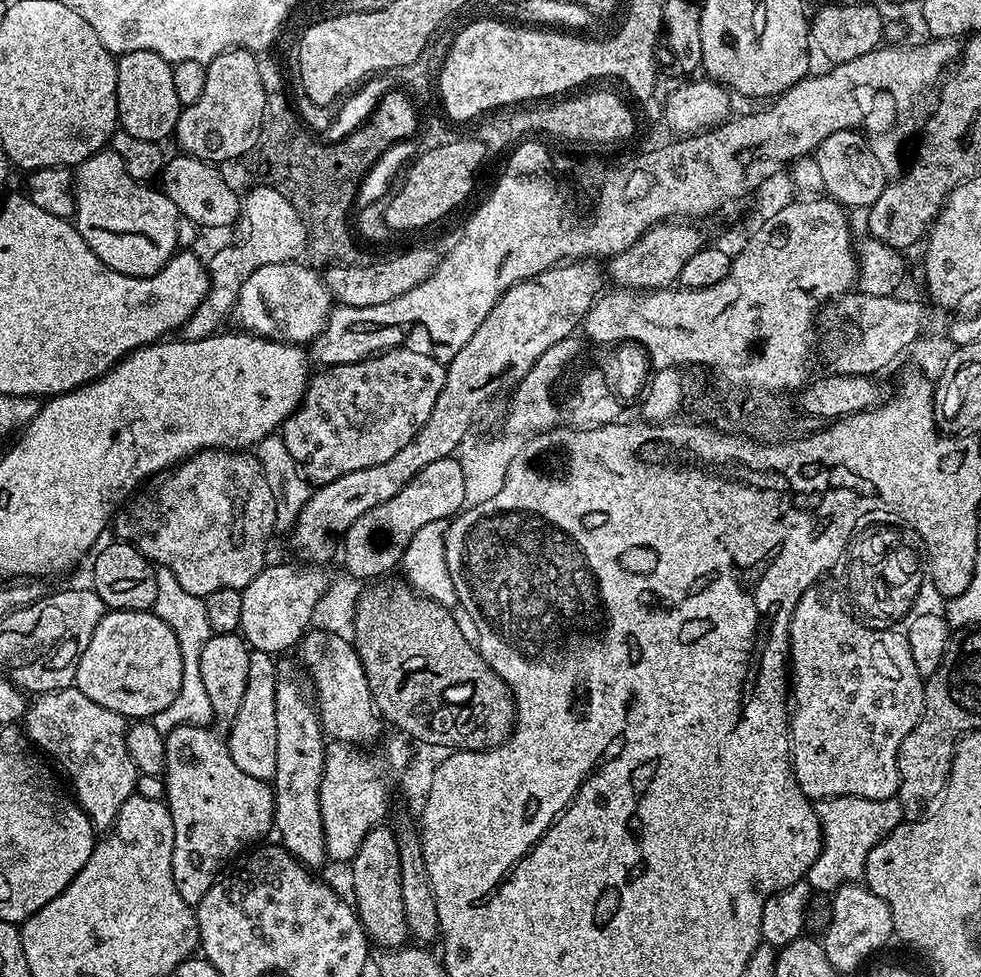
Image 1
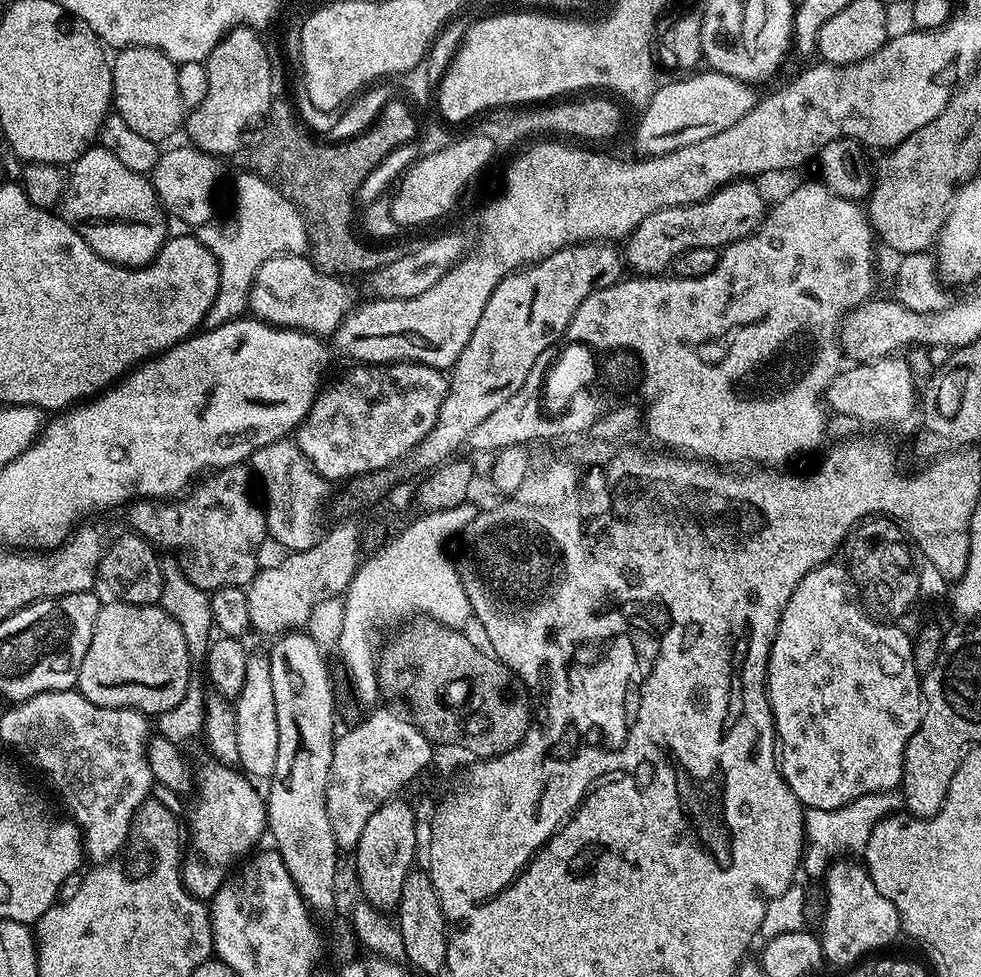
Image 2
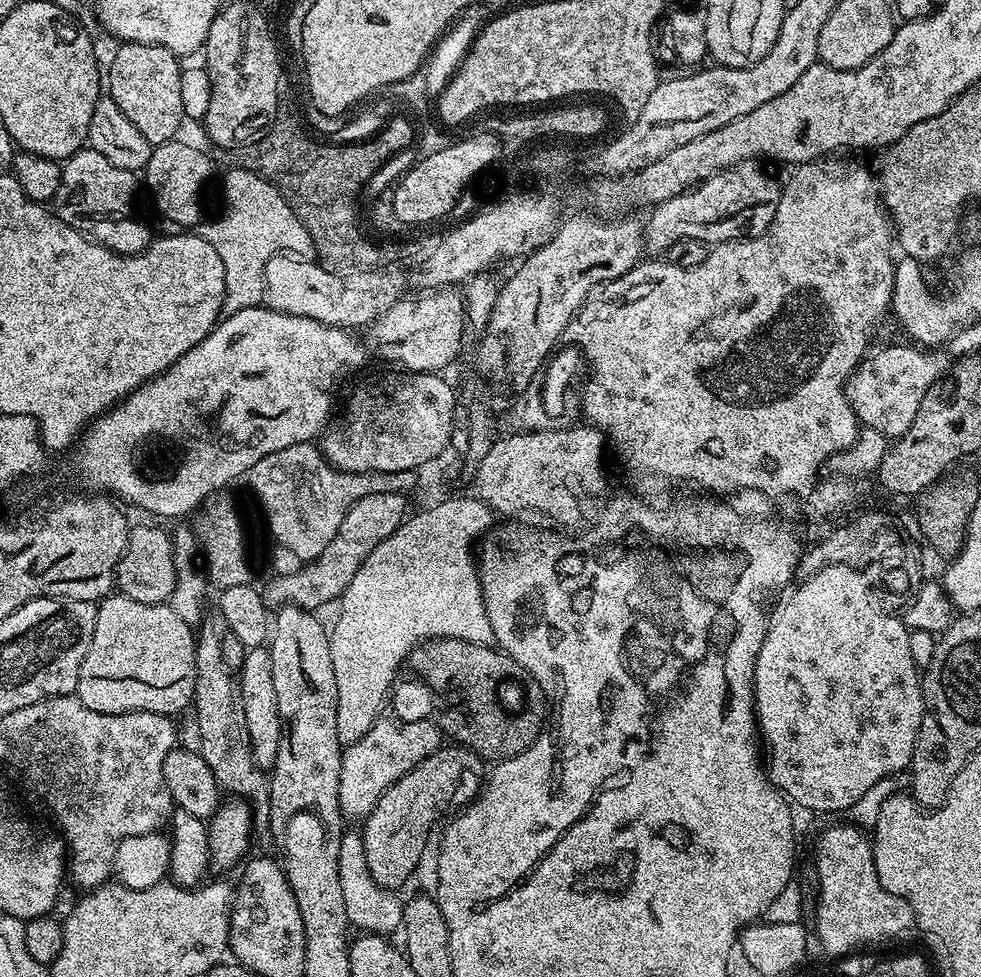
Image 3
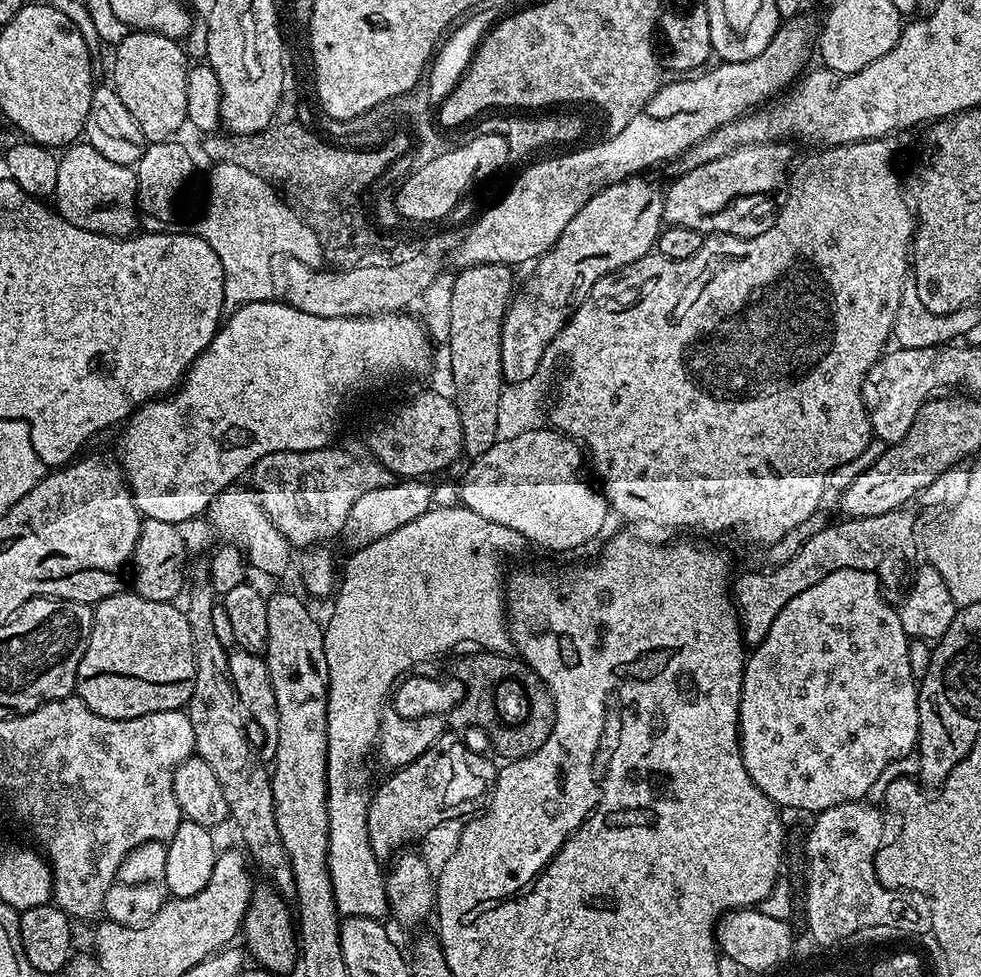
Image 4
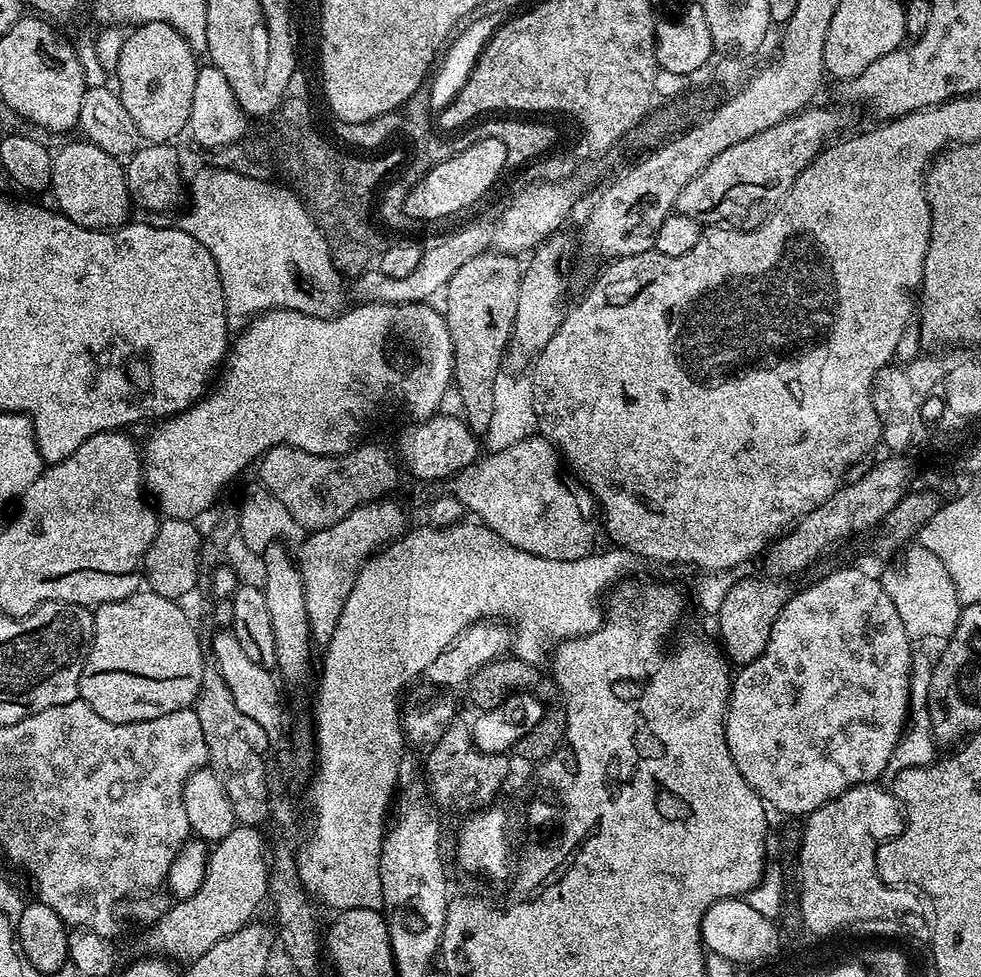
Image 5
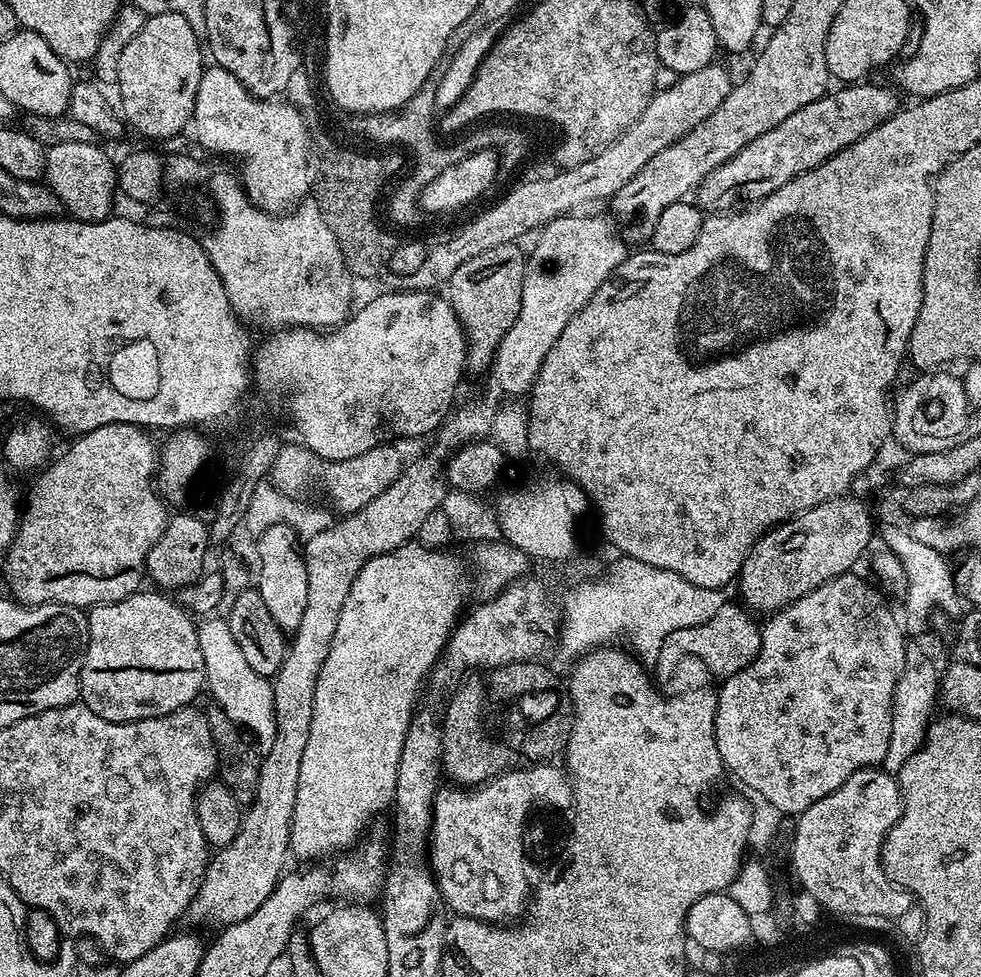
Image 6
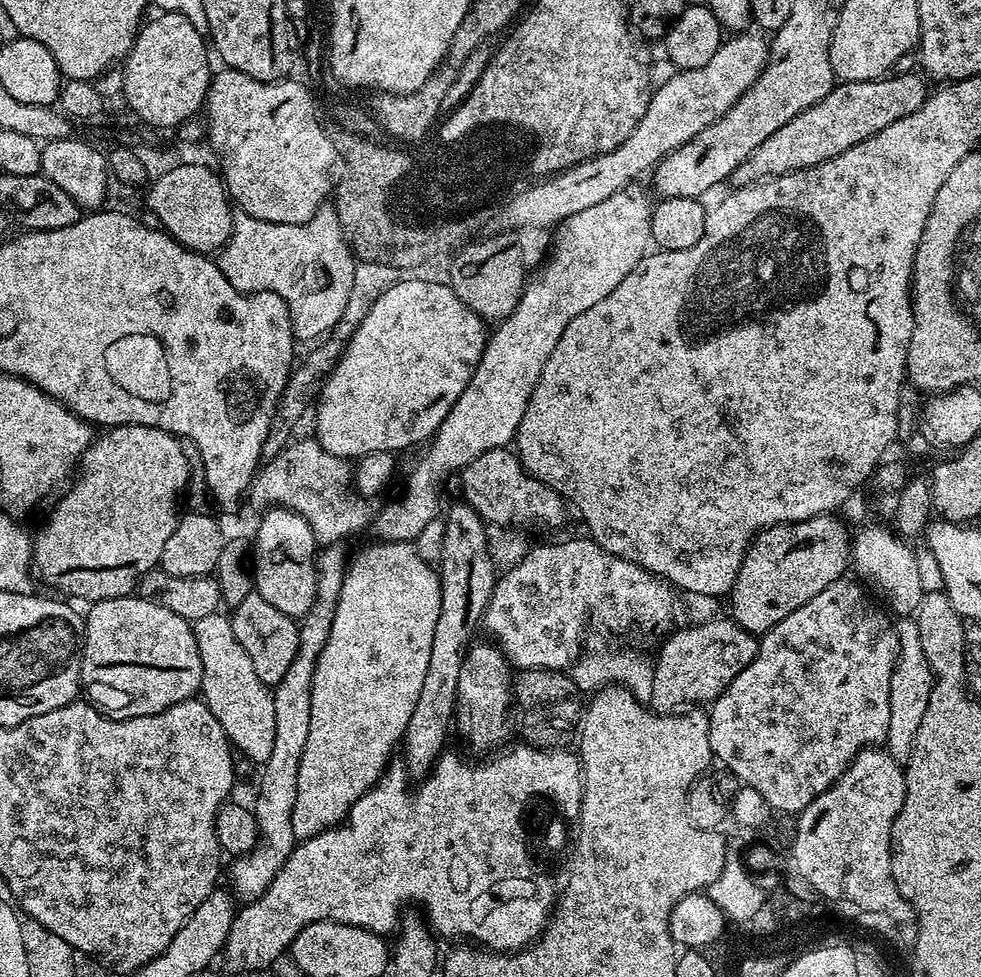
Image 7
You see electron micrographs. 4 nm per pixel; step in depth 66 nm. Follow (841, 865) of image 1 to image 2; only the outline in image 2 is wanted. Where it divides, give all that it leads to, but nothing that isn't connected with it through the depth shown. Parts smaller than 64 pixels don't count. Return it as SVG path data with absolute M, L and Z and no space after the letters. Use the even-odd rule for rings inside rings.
M893 790L871 792L865 796L859 796L854 802L834 810L807 809L804 813L803 871L805 873L808 871L812 876L823 877L837 858L843 857L845 854L859 853L866 846L878 821L884 816L895 813L903 803L903 791Z

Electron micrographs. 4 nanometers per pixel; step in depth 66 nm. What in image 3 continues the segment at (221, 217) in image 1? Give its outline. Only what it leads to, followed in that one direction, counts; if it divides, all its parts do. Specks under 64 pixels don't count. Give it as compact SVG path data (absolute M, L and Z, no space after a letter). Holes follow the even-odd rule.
M177 138L155 145L142 176L143 179L148 179L148 184L152 187L157 210L168 216L170 223L181 224L184 227L181 229L188 230L191 229L188 228L191 224L199 225L205 219L204 195L212 180L212 160L202 149L195 148L192 144L183 144L182 140Z

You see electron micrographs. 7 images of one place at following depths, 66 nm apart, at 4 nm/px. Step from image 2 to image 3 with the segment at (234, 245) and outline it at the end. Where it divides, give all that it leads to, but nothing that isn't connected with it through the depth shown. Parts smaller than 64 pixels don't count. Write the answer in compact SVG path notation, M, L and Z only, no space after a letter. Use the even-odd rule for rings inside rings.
M232 168L225 174L224 209L221 210L220 216L210 220L203 225L202 234L207 240L218 242L222 266L226 270L226 290L220 311L221 317L238 314L238 310L257 307L265 299L264 267L269 258L277 254L291 254L301 258L308 258L313 255L312 239L306 226L302 226L302 222L296 217L294 210L285 202L284 195L252 168L251 170Z

